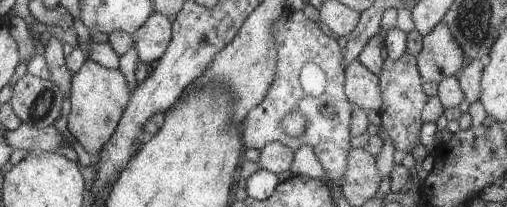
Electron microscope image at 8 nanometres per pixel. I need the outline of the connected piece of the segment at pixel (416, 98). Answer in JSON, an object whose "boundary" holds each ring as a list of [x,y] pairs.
{"boundary":[[[404,53],[398,60],[387,58],[383,62],[382,72],[378,79],[382,97],[380,117],[382,127],[390,137],[392,145],[400,152],[411,153],[418,144],[418,132],[422,126],[420,114],[424,105],[428,102],[429,96],[424,94],[423,75],[419,72],[418,60],[408,53]]]}

